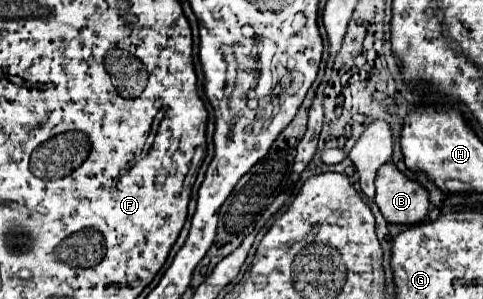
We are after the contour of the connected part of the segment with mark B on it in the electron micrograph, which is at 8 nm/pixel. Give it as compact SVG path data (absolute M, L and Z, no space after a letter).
M385 163L375 179L375 203L389 223L417 225L429 213L427 191L407 179L393 163Z

